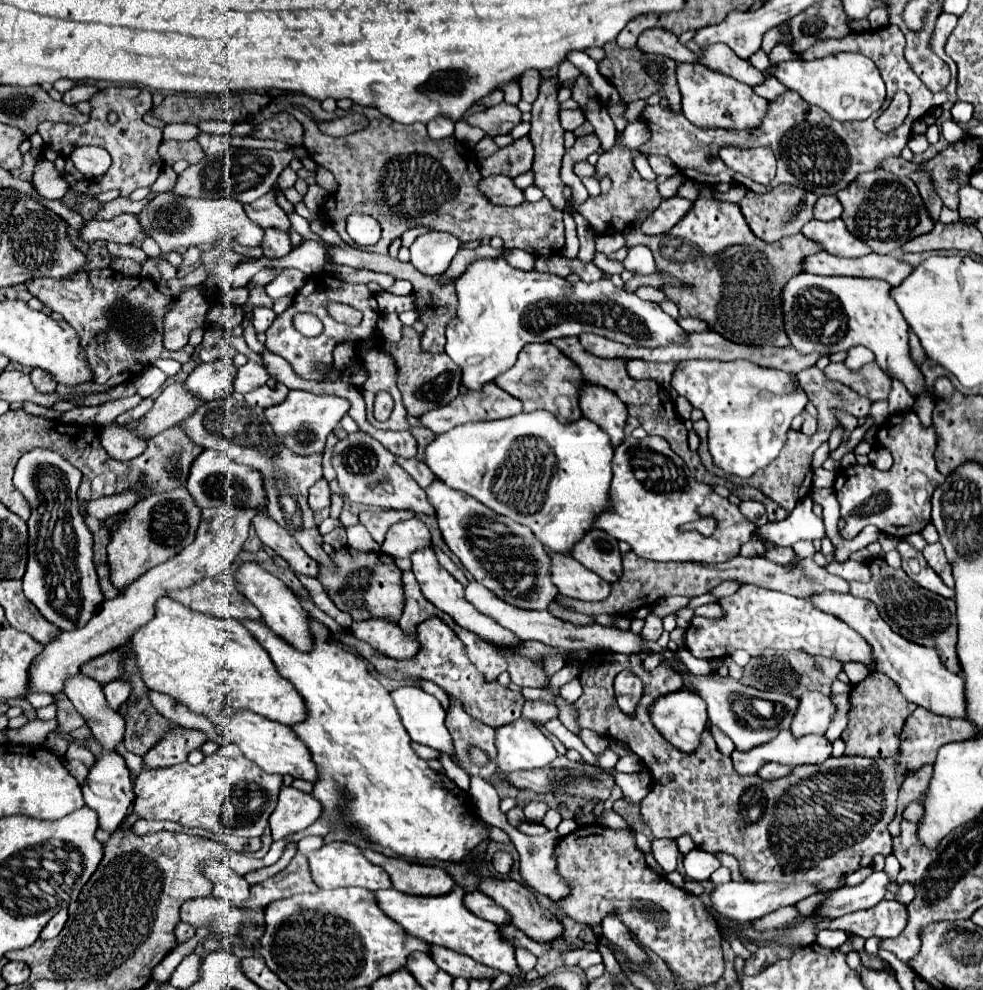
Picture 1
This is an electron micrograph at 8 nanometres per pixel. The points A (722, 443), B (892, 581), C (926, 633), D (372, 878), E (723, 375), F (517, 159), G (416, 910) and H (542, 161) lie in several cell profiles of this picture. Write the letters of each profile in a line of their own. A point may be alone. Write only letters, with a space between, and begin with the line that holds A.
A E
B C
D
F
G
H

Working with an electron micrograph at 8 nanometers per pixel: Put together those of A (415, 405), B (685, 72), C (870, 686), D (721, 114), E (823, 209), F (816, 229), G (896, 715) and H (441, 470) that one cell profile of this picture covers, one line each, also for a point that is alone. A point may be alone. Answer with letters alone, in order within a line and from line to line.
A
B D
C G
E
F
H

